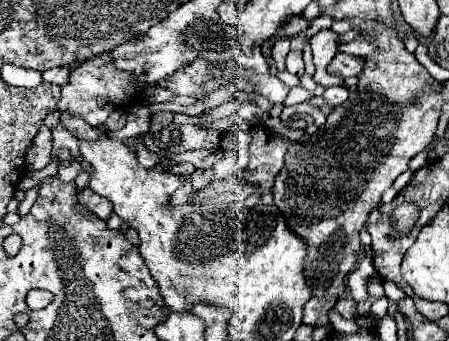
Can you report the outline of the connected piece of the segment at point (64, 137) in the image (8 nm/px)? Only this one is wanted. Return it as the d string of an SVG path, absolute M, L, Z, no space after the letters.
M58 123L56 127L54 127L54 149L68 149L74 157L79 158L82 161L82 167L88 171L88 173L92 173L92 168L87 161L84 161L82 155L80 155L80 151L78 151L78 139L62 125L62 123Z

